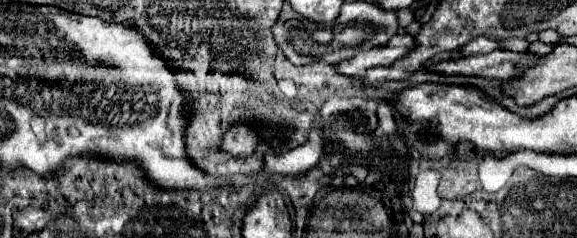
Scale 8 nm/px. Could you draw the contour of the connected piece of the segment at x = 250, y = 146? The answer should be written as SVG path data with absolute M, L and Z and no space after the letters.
M240 125L224 135L224 151L232 155L250 155L256 149L256 133L252 133L248 127Z

